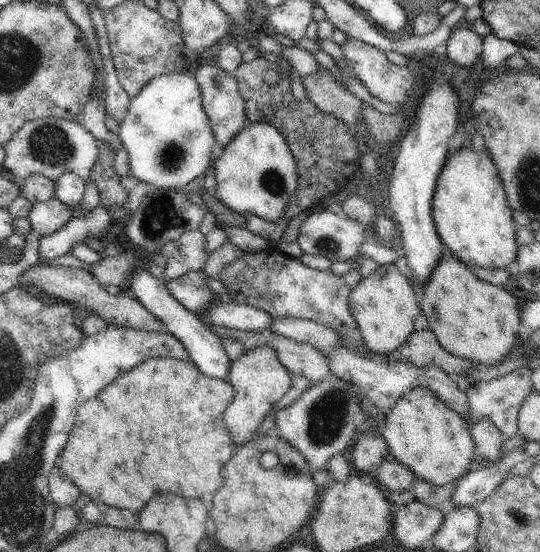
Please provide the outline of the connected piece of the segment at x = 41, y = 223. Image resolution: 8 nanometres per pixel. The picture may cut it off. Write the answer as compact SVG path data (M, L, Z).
M55 196L48 201L33 203L31 210L26 216L31 225L29 238L45 238L54 235L73 218L74 210Z

